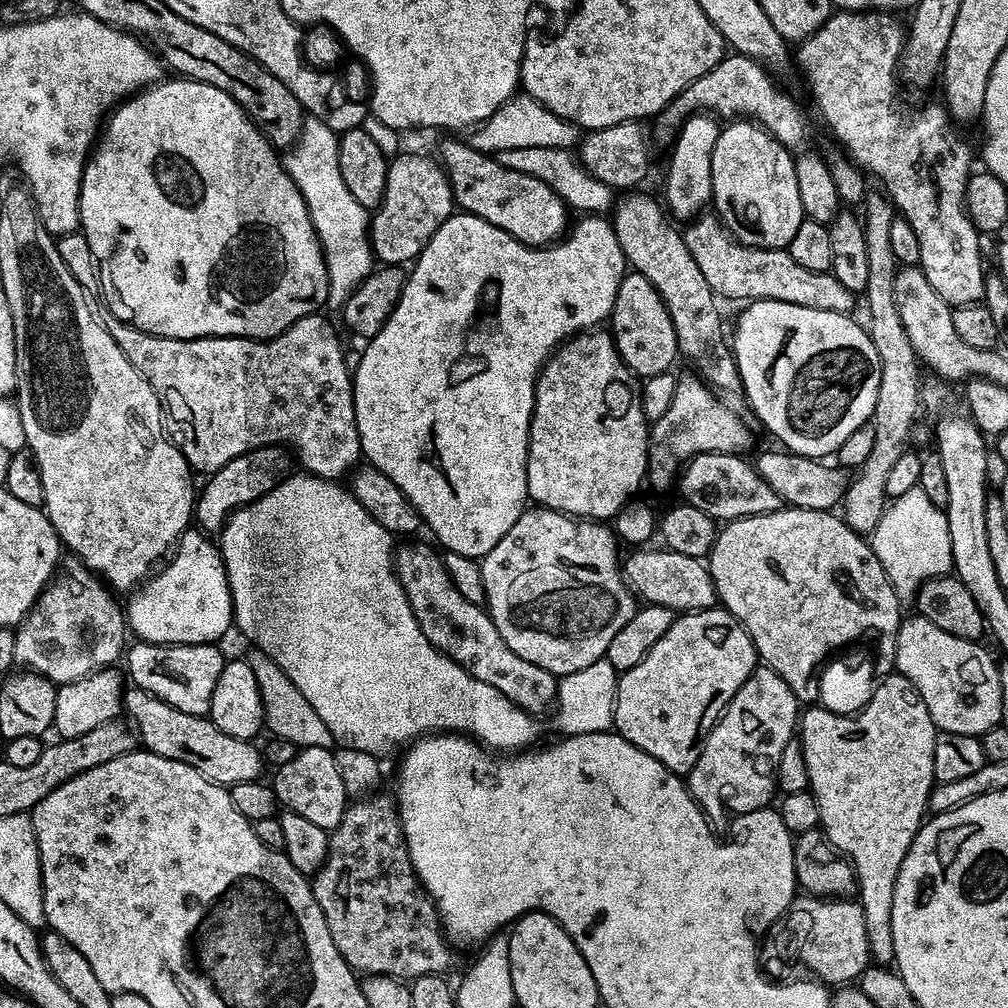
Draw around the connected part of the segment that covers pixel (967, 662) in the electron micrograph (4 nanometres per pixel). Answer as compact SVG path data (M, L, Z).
M912 614L909 620L907 617L900 621L896 635L895 671L915 686L922 702L926 702L926 710L930 710L930 718L941 732L981 737L986 730L1001 723L1002 682L998 682L1000 669L997 661L992 661L991 654L982 645L974 640L963 640L953 634L946 634L941 627L934 626L934 623L919 614Z

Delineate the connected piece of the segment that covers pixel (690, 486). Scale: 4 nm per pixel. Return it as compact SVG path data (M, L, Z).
M699 452L683 465L678 476L678 488L683 503L698 506L702 514L710 514L710 518L717 522L727 522L730 520L741 520L747 516L757 516L758 514L770 514L774 510L782 507L782 501L770 486L766 486L763 478L757 474L755 467L751 463L744 461L745 457L740 454L730 452Z

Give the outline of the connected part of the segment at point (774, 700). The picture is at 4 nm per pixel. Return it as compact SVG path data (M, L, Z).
M757 666L724 707L716 725L703 737L698 762L686 773L688 793L709 821L744 816L773 803L772 795L778 792L775 777L778 762L797 728L796 695L774 670Z

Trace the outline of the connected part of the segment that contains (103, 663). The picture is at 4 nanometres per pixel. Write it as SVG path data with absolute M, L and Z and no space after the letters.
M75 558L65 559L63 563L57 567L55 576L49 580L47 586L42 590L42 594L36 600L36 605L28 611L28 617L24 619L24 623L15 629L14 658L16 659L16 664L19 665L21 669L37 672L37 674L44 676L47 680L51 680L52 683L57 686L85 680L91 672L96 672L99 668L107 668L115 665L117 663L116 659L118 659L119 656L121 659L122 653L126 648L126 643L124 644L124 632L126 636L126 616L122 611L121 605L120 608L116 605L115 598L117 599L117 597L110 591L108 585L105 584L95 572L91 572L86 565L81 564L80 561Z

